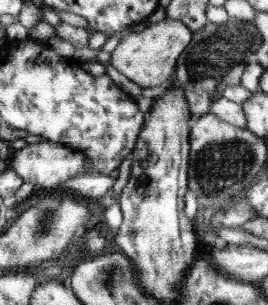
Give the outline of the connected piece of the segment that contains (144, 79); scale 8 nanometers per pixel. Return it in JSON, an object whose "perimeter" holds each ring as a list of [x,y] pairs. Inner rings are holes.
{"perimeter":[[[159,16],[141,33],[132,32],[121,40],[111,53],[110,63],[144,90],[157,87],[171,80],[178,57],[193,42],[192,35],[192,31],[179,21]]]}

